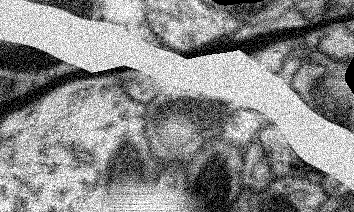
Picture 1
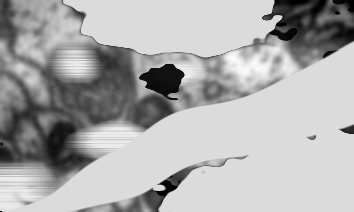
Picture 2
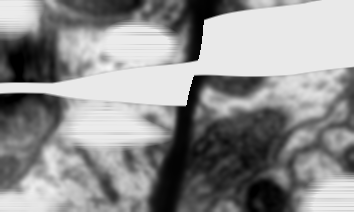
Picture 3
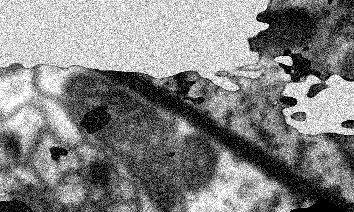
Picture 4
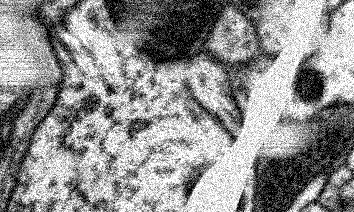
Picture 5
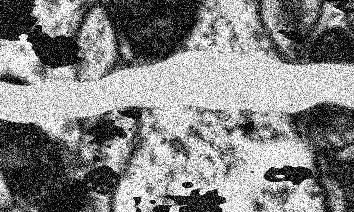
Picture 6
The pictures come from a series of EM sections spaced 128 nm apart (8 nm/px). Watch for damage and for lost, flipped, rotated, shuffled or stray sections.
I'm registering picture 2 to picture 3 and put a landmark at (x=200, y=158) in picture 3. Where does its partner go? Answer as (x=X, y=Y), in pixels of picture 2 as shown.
(x=111, y=101)

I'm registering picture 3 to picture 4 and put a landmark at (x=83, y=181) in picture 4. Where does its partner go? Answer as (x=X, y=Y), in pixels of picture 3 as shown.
(x=294, y=203)

